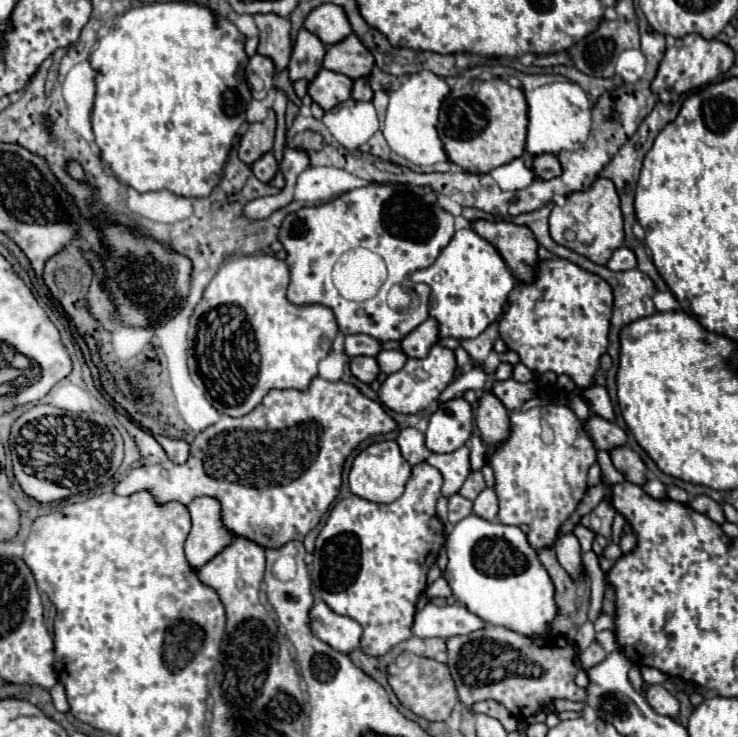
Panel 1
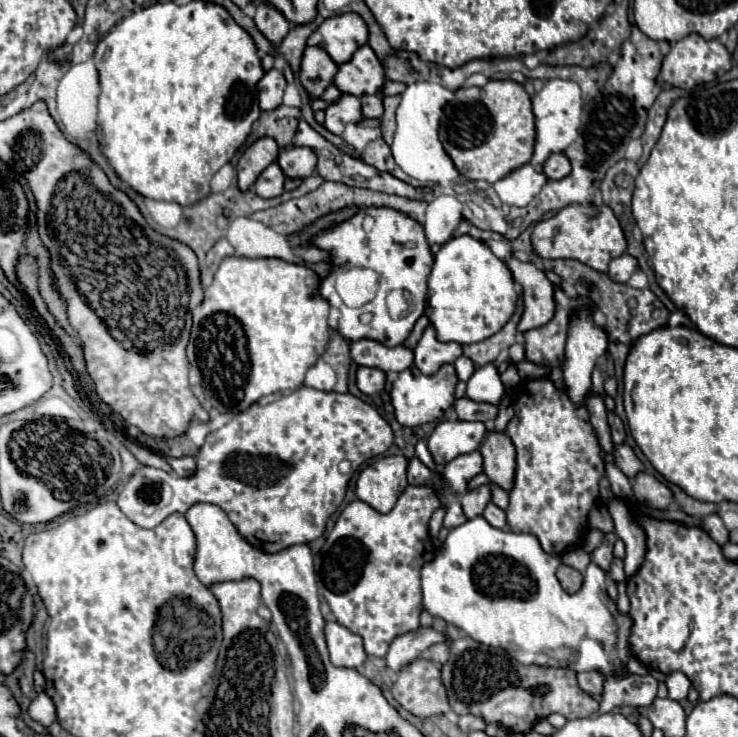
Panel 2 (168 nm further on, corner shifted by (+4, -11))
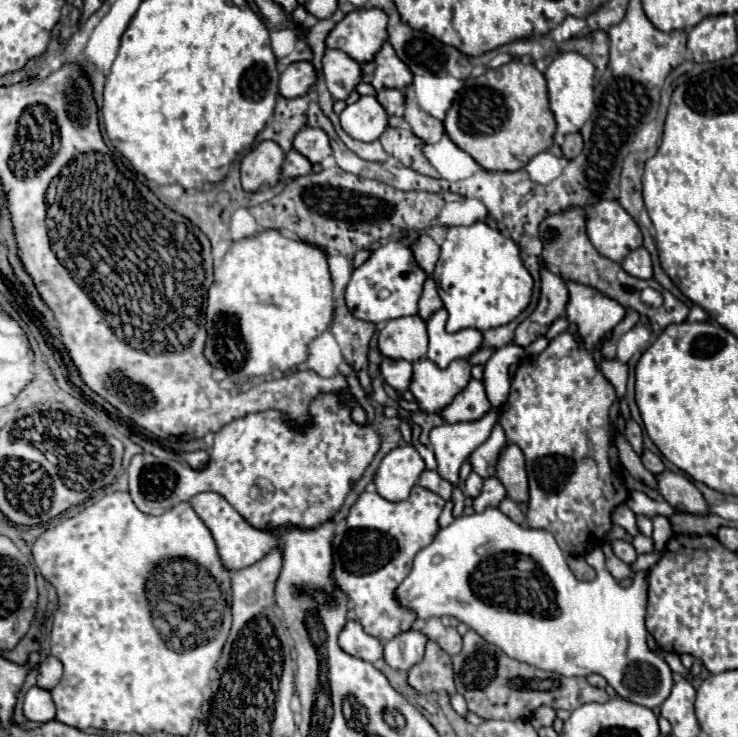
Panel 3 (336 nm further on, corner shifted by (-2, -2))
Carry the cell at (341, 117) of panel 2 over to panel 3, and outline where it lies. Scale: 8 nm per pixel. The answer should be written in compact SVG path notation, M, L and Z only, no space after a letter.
M360 96L358 102L348 104L340 114L344 132L356 140L372 142L388 126L388 114L374 96Z

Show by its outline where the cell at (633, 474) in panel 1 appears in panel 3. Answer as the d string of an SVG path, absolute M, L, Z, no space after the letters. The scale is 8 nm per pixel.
M664 470L662 474L656 474L658 482L658 494L674 508L680 512L688 514L706 514L706 502L698 488L680 474L674 474L670 470Z

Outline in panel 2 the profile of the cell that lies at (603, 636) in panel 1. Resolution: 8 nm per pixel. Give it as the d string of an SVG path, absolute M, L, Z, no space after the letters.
M474 517L460 527L450 529L442 549L426 563L420 571L422 605L432 617L440 617L446 623L462 629L474 641L486 647L500 647L514 659L526 665L538 667L566 667L574 673L580 671L600 671L604 675L604 709L620 707L648 707L656 699L658 681L652 675L632 675L626 671L626 661L632 651L622 647L622 655L616 653L618 629L622 625L622 645L628 643L632 619L618 611L616 603L606 593L606 573L594 565L594 577L588 575L590 583L582 591L570 595L566 593L558 579L558 557L542 551L538 537L528 533L514 533L496 529L486 523L484 517Z

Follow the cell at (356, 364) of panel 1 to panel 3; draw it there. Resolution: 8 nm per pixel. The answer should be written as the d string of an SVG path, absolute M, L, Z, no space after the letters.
M384 358L380 364L382 378L396 390L406 390L412 378L412 364L404 360L390 360Z

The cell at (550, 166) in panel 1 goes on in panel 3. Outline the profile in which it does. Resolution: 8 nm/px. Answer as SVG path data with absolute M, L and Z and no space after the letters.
M568 134L564 144L560 148L562 148L564 158L568 158L568 160L576 158L576 154L580 154L580 150L582 150L582 138L580 138L580 134Z

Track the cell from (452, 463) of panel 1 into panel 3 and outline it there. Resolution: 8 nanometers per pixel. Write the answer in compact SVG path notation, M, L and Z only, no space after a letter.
M500 424L494 426L490 438L480 444L472 454L470 454L470 464L472 464L472 470L476 474L480 474L482 478L490 478L496 474L496 460L498 460L498 454L504 450L504 446L508 444L506 436L504 436L504 430Z

